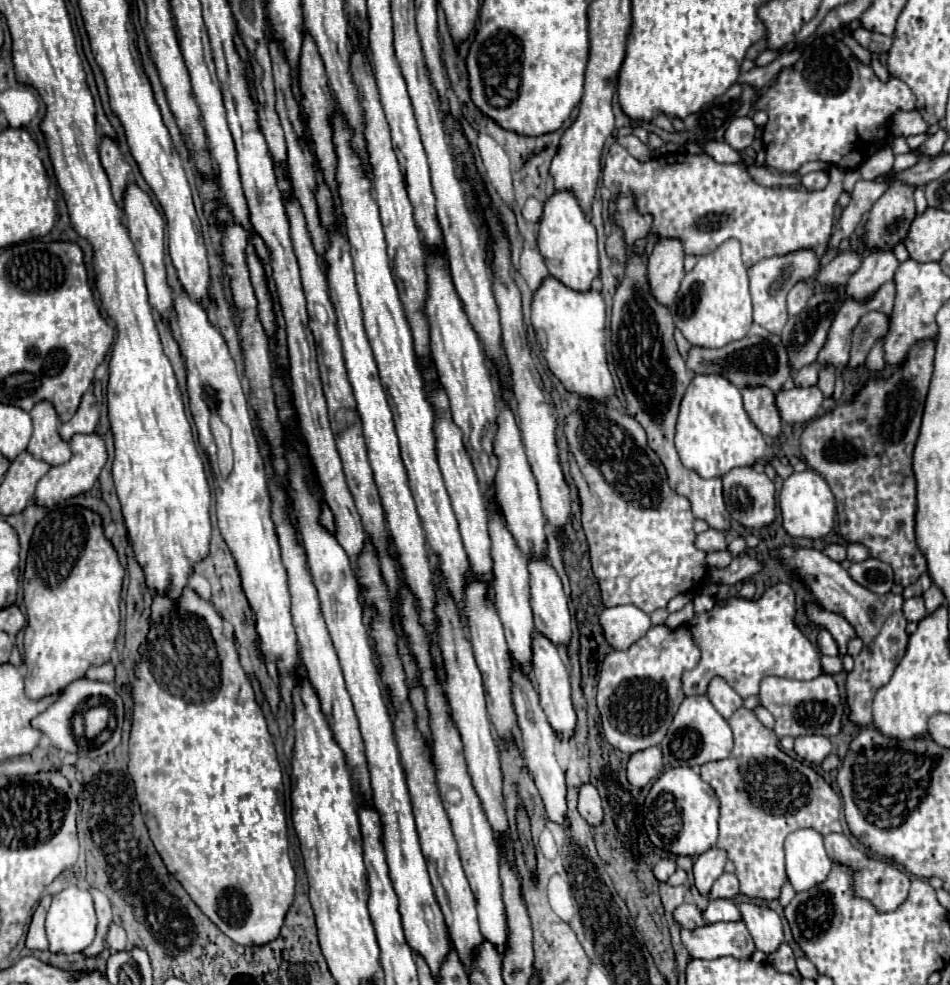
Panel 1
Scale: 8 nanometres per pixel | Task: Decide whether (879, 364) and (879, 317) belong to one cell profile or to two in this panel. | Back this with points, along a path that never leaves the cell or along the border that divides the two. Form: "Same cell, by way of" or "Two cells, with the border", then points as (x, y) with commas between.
Two cells, with the border (864, 365), (867, 356), (869, 355), (869, 352), (873, 349), (873, 346), (880, 339), (883, 339)

